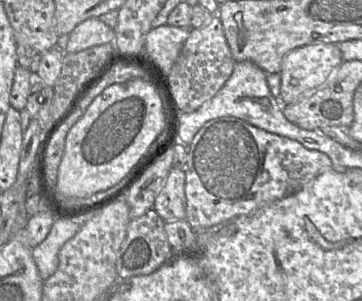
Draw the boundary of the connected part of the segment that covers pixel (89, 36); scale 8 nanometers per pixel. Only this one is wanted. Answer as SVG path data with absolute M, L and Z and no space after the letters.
M91 17L70 32L64 52L76 53L97 45L113 43L114 40L114 29L103 23L99 17Z

